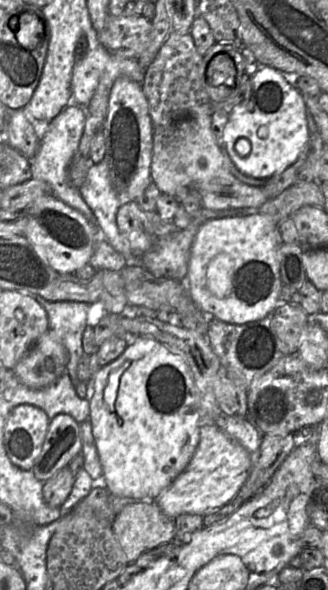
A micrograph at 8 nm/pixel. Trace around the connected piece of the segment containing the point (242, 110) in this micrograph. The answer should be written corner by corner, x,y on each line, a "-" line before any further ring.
260,67
250,77
250,93
230,112
223,132
223,150
235,167
255,179
269,179
298,159
309,139
306,105
291,78
271,67

